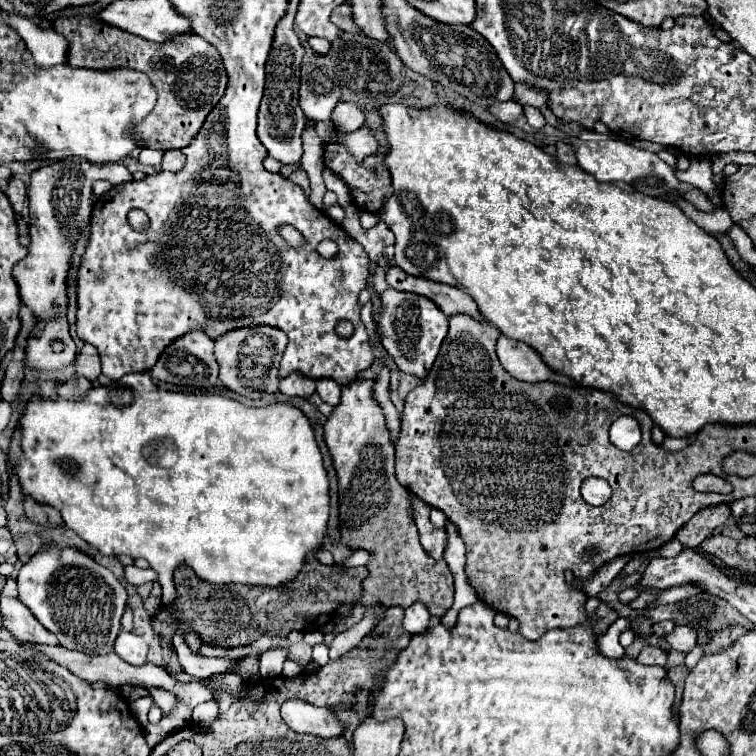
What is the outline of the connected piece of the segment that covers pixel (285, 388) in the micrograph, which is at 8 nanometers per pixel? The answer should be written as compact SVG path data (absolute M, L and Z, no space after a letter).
M292 372L285 378L279 378L279 391L287 396L309 398L315 392L315 380L298 372Z

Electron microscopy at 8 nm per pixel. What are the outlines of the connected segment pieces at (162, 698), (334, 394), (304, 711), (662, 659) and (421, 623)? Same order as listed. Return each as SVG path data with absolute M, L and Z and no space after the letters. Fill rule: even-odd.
M147 688L151 698L155 700L155 704L163 710L163 714L169 714L171 708L175 706L175 696L171 692L165 692L163 688Z
M333 380L317 382L317 394L321 396L323 402L327 402L331 406L337 406L339 400L341 400L341 388Z
M291 698L291 700L283 702L283 706L280 708L280 715L283 722L293 732L315 734L315 736L321 736L321 738L343 736L345 726L347 726L331 710L305 704L299 698Z
M645 646L639 656L637 656L637 662L639 664L657 664L657 666L665 666L667 662L667 654L657 648L657 646Z
M415 602L413 606L409 606L405 610L405 620L403 620L403 628L411 634L421 634L425 632L429 626L429 612L427 606L421 602Z

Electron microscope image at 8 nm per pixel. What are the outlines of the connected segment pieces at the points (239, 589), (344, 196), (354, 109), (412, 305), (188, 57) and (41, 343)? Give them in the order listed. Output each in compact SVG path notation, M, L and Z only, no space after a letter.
M307 556L305 560L305 570L299 572L297 580L291 580L289 584L281 584L277 588L269 588L269 586L241 586L241 584L211 584L205 582L201 578L195 576L195 572L189 566L179 566L175 572L175 588L177 588L177 602L175 602L175 612L163 612L159 610L153 616L153 628L157 630L157 634L163 640L171 640L173 630L177 626L175 618L181 620L179 624L183 628L195 628L201 636L201 640L213 644L213 646L249 646L251 642L255 642L261 634L267 636L281 636L285 638L291 630L301 630L301 632L309 632L309 630L319 630L319 626L323 626L341 604L351 604L361 596L361 582L367 576L367 568L331 568L331 566L323 566L315 556Z
M325 168L325 170L323 170L323 178L325 178L325 186L337 194L341 206L351 204L351 202L349 202L349 188L347 188L347 184L345 184L337 174L333 174L331 170Z
M339 102L337 108L333 110L331 120L341 132L353 132L365 124L365 112L359 104Z
M387 288L383 294L379 294L379 298L383 308L373 316L373 320L377 324L383 348L389 352L401 372L423 380L429 374L429 368L433 368L439 346L447 336L447 316L425 296Z
M85 16L57 18L53 30L69 38L67 64L73 68L133 68L151 78L159 98L149 116L143 118L141 128L137 128L137 140L141 140L143 148L185 148L197 136L207 114L219 104L227 88L227 72L217 48L197 34L181 34L165 44L153 44L125 30L117 30L99 18Z
M65 160L65 164L51 164L31 174L29 186L29 232L31 246L25 260L20 260L13 274L19 284L21 302L33 310L37 316L37 326L29 336L29 346L25 352L25 364L43 370L61 370L75 362L75 342L69 336L67 324L67 294L65 276L69 270L69 258L77 234L81 228L89 226L91 216L91 184L95 180L109 180L111 184L123 184L131 180L129 170L123 164L95 166L87 160Z

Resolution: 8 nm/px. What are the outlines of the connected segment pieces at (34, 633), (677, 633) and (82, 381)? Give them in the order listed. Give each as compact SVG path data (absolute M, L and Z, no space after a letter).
M1 598L1 614L5 628L9 628L9 632L17 636L17 640L61 646L59 640L37 622L33 612L29 612L29 608L19 598Z
M685 624L675 626L675 630L665 636L665 640L671 644L671 648L677 652L683 652L683 654L687 654L695 646L695 638L697 638L695 630L691 630Z
M73 374L71 378L67 378L67 380L63 380L63 382L59 384L57 392L59 392L59 396L65 396L65 398L73 398L73 400L75 400L75 398L85 396L91 388L93 388L93 384L91 384L87 378Z

